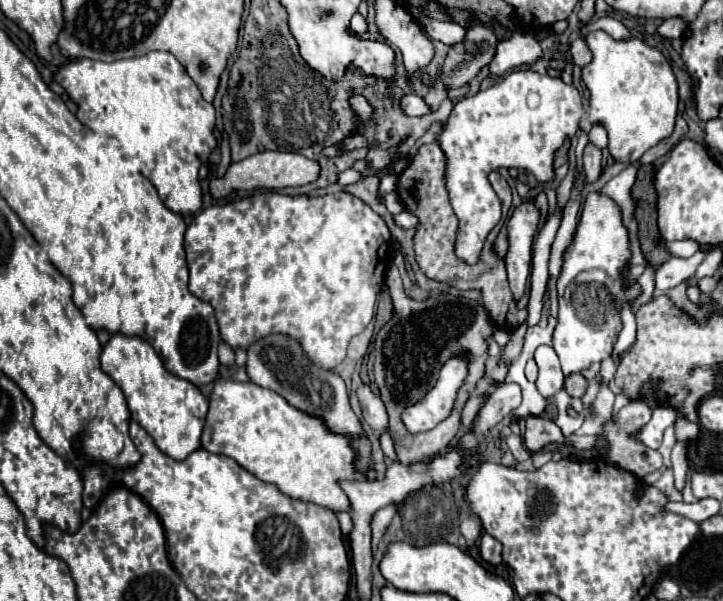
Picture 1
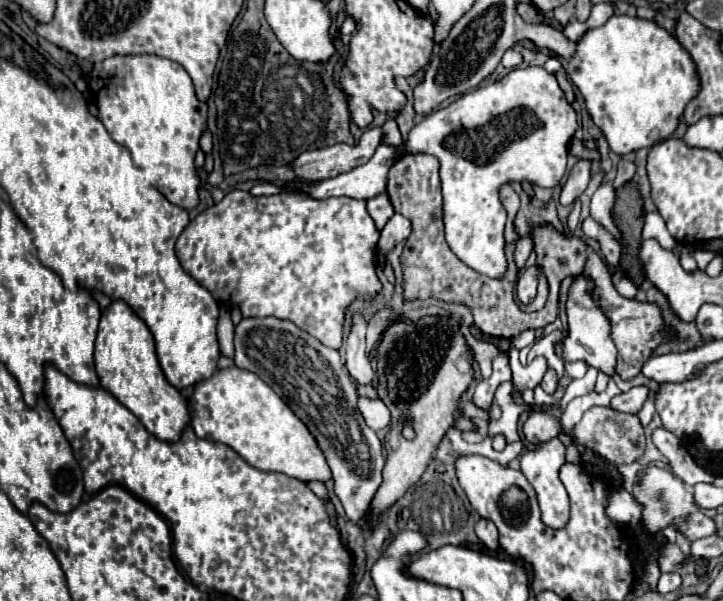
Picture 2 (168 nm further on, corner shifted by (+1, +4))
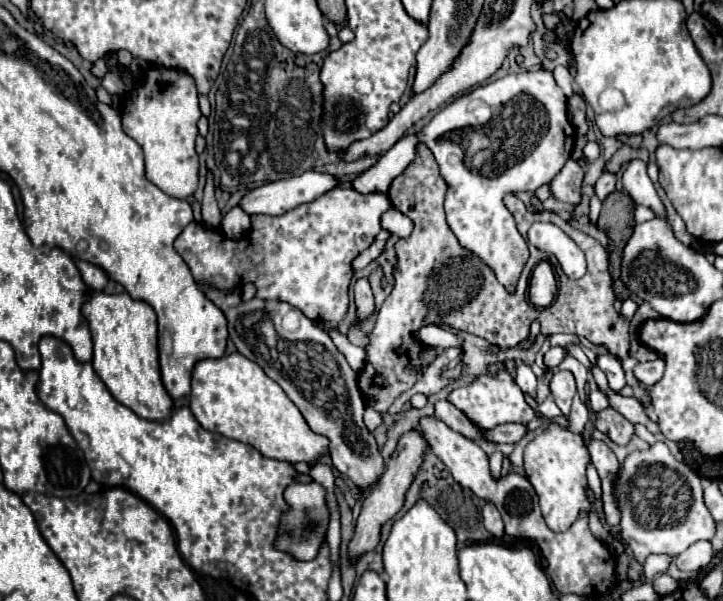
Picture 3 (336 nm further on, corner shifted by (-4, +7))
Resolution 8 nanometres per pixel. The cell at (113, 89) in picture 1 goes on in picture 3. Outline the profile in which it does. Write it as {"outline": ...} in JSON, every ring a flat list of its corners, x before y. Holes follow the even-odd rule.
{"outline":[[149,66,143,72,143,82,123,106,123,132,131,136,145,152,145,174,165,194,173,198,189,198,199,184,199,158,195,152,197,122,201,118,197,88,189,74]]}

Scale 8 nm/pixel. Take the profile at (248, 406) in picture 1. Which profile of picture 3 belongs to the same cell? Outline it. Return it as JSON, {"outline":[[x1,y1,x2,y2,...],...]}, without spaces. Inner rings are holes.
{"outline":[[239,352,217,360,201,360,195,366,191,382,191,412,209,432,221,432,227,438,251,444,265,458,289,464,315,464,327,452,327,438,311,432,305,418,289,396,255,362]]}

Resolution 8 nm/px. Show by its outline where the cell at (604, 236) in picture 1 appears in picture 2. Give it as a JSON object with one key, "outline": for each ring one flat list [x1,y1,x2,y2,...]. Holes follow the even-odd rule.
{"outline":[[574,279,566,303,568,313,568,337,558,345,558,355,564,361,586,361,590,367,596,367,598,371,606,373,608,377,614,375,616,367,616,347,610,339,610,323,606,323,606,315,594,307,594,301,590,299,590,279]]}

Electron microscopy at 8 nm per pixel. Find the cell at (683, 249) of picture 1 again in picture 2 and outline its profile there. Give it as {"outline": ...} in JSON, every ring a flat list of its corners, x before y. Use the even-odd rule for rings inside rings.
{"outline":[[648,211,644,213,644,239,658,239,658,243,662,243,662,247,666,249,674,249,674,245,678,241,674,241,674,237,668,233,664,219,658,215,658,211]]}

